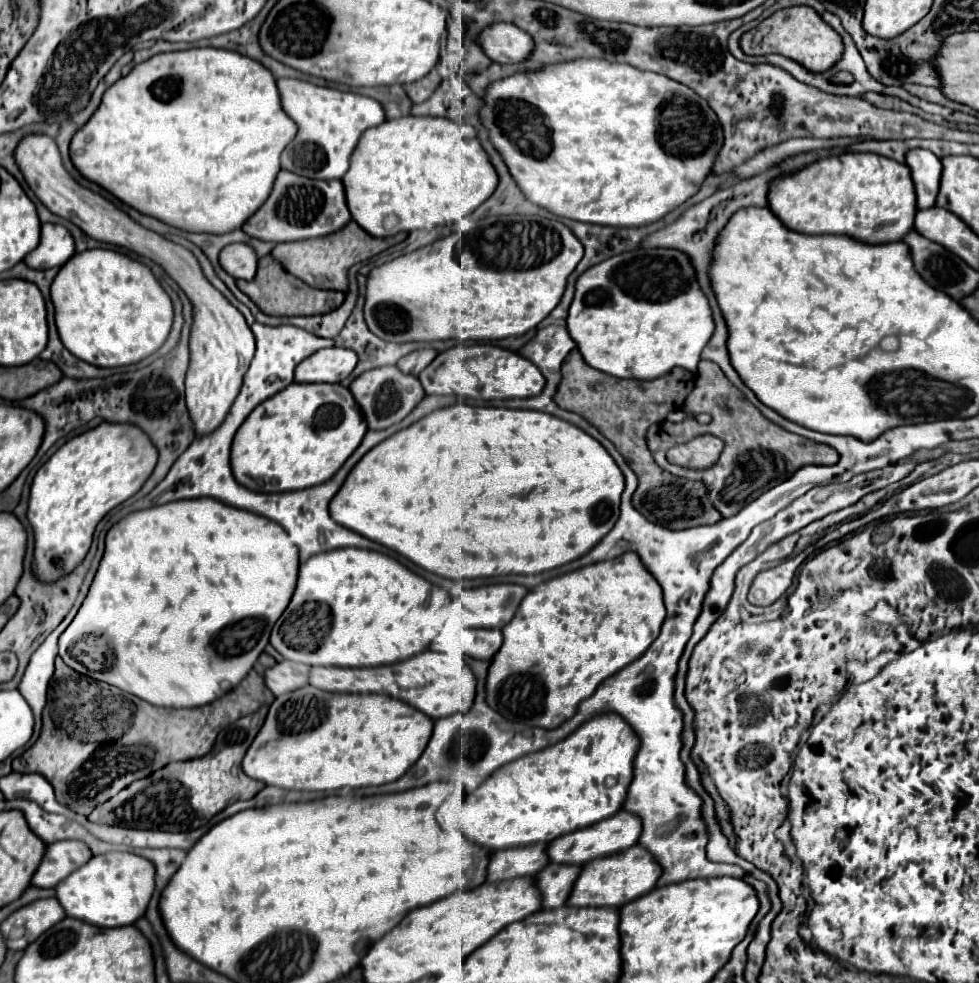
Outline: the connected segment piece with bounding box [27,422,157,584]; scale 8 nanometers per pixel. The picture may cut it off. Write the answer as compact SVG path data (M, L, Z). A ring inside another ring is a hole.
M101 422L97 428L65 442L37 470L31 484L27 520L35 534L33 576L39 582L51 584L71 574L89 552L99 520L139 492L155 464L155 446L133 424Z

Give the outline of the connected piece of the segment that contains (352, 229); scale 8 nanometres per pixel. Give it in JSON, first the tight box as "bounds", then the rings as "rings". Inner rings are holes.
{"bounds":[271,222,395,292],"rings":[[[349,222],[349,226],[345,226],[345,230],[339,230],[337,234],[329,234],[325,238],[311,238],[311,240],[301,240],[301,242],[277,244],[273,248],[271,256],[275,260],[279,260],[289,274],[301,278],[303,282],[307,282],[313,288],[345,292],[349,288],[349,282],[347,282],[349,268],[357,262],[363,262],[363,260],[387,250],[393,242],[395,242],[393,238],[383,238],[383,240],[373,238],[359,224]]]}

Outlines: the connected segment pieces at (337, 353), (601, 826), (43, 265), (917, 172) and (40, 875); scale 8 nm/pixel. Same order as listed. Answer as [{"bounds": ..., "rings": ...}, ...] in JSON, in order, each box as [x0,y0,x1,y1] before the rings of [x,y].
[{"bounds":[295,348,357,382],"rings":[[[325,348],[297,366],[295,382],[343,382],[357,366],[357,354],[347,348]]]},{"bounds":[547,810,641,866],"rings":[[[619,810],[617,814],[613,814],[613,818],[605,818],[603,822],[597,822],[585,830],[565,834],[565,838],[557,838],[557,840],[549,842],[547,856],[549,856],[551,864],[583,866],[595,858],[605,858],[605,856],[627,850],[629,846],[637,844],[637,834],[641,834],[641,820],[635,814],[625,814],[625,810]]]},{"bounds":[25,224,75,270],"rings":[[[43,224],[41,242],[37,252],[25,258],[25,264],[35,270],[49,270],[63,266],[75,254],[75,240],[71,232],[61,224]]]},{"bounds":[907,150,941,210],"rings":[[[909,150],[907,152],[907,166],[911,168],[915,190],[917,190],[917,206],[921,210],[933,208],[939,186],[941,186],[941,160],[929,150]]]},{"bounds":[31,840,91,888],"rings":[[[61,840],[47,846],[45,856],[35,870],[31,884],[37,888],[55,888],[73,870],[81,868],[91,858],[89,848],[77,840]]]}]

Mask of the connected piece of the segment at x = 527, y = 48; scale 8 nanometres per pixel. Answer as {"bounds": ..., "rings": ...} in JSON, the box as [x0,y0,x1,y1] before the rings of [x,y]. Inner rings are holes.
{"bounds":[479,24,535,64],"rings":[[[497,24],[485,28],[479,42],[485,54],[497,64],[525,62],[535,48],[533,38],[513,24]]]}

